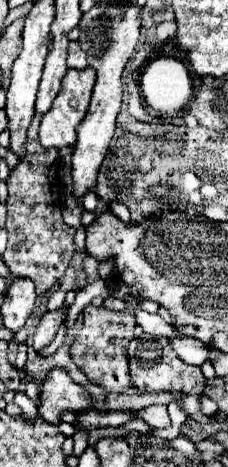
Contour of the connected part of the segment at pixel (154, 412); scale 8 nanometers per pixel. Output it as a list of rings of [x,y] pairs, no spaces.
[[[151,405],[151,407],[143,409],[143,411],[137,411],[135,417],[145,419],[151,427],[157,427],[157,429],[165,429],[165,427],[169,427],[167,405]]]

